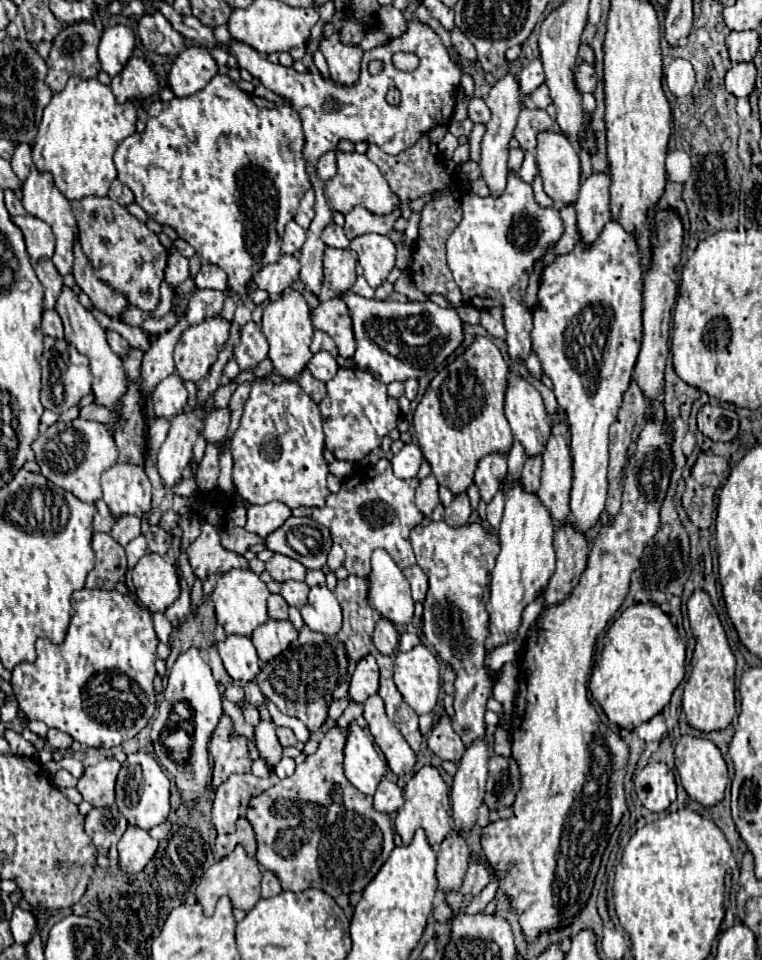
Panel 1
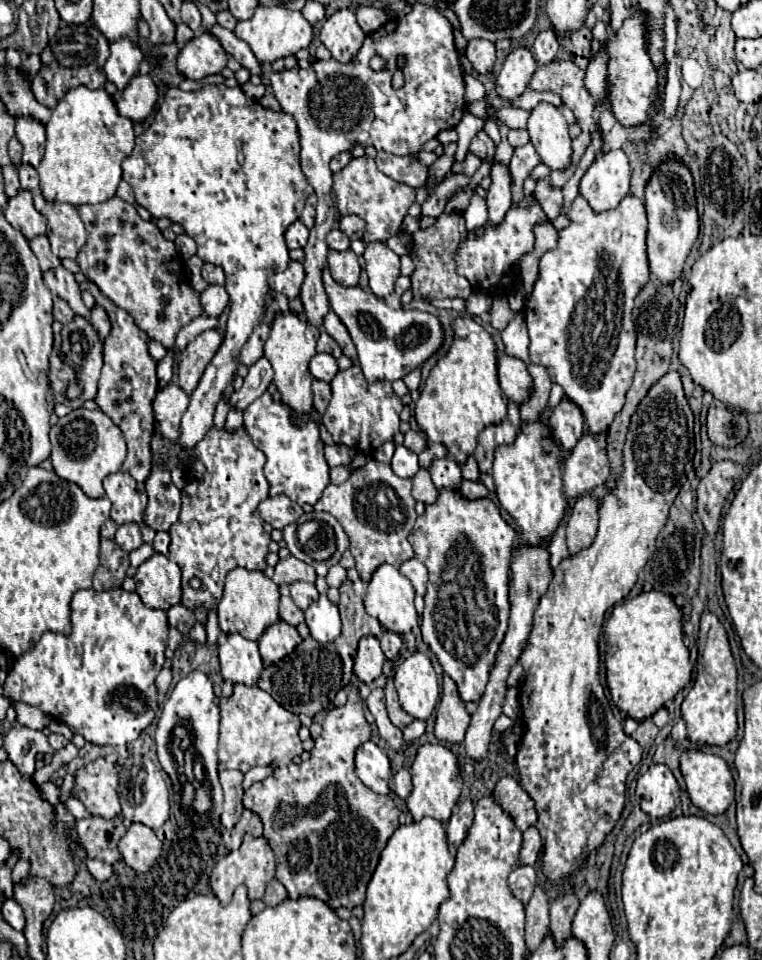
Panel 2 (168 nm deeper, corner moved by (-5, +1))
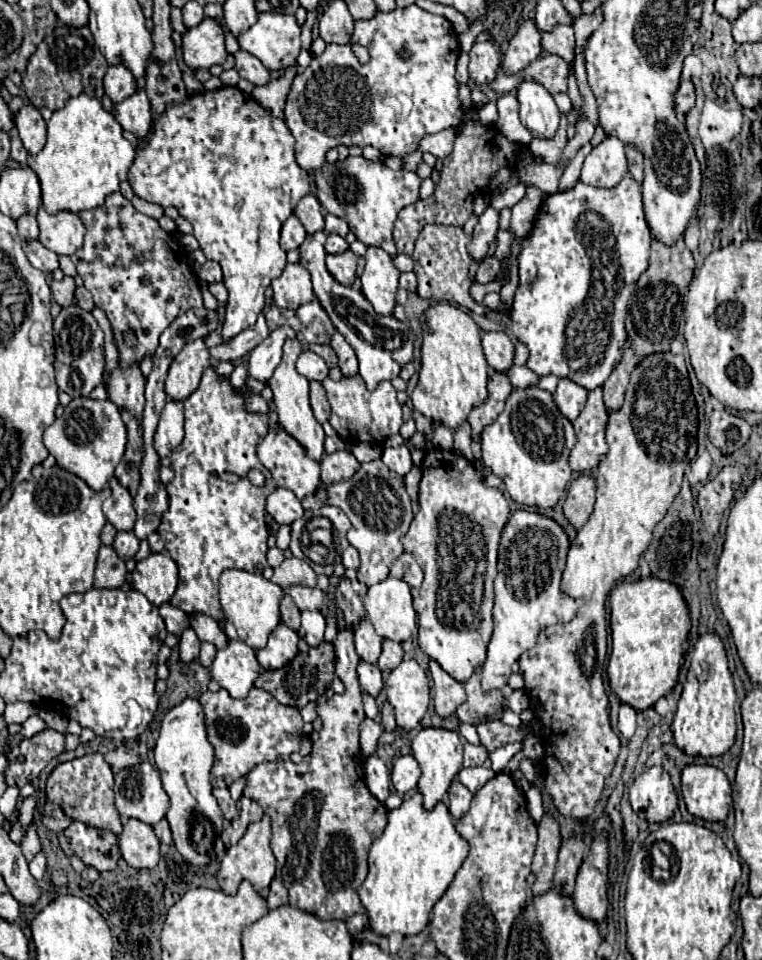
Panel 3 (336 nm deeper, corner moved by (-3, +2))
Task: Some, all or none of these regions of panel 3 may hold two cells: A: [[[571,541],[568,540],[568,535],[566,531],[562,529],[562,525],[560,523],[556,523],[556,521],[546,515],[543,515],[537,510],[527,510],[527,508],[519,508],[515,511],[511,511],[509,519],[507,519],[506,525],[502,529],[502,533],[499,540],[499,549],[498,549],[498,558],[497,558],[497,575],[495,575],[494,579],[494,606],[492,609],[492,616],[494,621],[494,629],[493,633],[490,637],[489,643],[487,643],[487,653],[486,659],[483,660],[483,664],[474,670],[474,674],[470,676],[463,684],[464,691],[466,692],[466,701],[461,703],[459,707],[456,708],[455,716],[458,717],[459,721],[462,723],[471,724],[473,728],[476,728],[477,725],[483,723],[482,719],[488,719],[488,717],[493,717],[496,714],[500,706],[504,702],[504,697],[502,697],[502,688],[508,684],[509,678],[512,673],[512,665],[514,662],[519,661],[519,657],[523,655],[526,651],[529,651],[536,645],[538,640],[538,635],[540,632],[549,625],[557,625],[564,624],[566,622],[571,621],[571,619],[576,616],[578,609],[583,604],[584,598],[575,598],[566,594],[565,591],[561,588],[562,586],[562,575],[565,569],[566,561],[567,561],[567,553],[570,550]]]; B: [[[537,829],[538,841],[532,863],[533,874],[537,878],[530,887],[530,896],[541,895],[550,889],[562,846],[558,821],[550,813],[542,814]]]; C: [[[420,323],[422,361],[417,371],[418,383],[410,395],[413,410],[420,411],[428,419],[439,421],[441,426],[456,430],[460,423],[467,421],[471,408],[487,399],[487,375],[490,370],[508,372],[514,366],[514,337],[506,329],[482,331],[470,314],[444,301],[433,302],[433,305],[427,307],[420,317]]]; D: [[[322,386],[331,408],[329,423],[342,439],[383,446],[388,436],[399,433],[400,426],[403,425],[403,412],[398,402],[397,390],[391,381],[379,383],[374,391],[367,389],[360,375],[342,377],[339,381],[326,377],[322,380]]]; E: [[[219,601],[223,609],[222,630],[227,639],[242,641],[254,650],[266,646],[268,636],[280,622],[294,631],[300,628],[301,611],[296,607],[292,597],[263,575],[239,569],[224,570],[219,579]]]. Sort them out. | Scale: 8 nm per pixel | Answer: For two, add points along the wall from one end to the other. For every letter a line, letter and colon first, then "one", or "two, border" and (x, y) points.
A: two, border (481, 666), (481, 688), (484, 691), (492, 688), (499, 688), (501, 690)
B: one
C: two, border (482, 331), (480, 333), (482, 354), (490, 369)
D: one
E: two, border (284, 593), (278, 605), (281, 621)

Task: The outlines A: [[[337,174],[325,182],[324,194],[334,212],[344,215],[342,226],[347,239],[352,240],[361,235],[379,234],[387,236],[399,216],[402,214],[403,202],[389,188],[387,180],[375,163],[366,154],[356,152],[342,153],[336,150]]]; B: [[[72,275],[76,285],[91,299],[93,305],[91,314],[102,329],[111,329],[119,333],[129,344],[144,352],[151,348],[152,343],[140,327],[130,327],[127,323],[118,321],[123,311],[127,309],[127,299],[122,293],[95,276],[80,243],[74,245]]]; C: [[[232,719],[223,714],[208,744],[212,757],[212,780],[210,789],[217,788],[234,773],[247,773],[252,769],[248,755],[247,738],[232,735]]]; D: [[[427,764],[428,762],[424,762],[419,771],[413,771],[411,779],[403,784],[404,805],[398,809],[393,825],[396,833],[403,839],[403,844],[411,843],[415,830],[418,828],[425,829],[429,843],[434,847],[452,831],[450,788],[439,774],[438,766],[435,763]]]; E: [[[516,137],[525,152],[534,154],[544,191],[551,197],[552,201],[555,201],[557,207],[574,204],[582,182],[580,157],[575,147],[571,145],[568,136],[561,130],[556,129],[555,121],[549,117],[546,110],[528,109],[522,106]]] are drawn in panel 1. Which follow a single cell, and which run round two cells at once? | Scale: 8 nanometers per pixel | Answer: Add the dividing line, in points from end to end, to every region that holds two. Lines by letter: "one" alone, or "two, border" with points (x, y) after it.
A: two, border (401, 207), (395, 208), (390, 213), (375, 214), (361, 205), (357, 205), (344, 215)
B: two, border (93, 306), (105, 313), (117, 320)
C: one
D: one
E: two, border (555, 128), (546, 129), (537, 134), (534, 153)

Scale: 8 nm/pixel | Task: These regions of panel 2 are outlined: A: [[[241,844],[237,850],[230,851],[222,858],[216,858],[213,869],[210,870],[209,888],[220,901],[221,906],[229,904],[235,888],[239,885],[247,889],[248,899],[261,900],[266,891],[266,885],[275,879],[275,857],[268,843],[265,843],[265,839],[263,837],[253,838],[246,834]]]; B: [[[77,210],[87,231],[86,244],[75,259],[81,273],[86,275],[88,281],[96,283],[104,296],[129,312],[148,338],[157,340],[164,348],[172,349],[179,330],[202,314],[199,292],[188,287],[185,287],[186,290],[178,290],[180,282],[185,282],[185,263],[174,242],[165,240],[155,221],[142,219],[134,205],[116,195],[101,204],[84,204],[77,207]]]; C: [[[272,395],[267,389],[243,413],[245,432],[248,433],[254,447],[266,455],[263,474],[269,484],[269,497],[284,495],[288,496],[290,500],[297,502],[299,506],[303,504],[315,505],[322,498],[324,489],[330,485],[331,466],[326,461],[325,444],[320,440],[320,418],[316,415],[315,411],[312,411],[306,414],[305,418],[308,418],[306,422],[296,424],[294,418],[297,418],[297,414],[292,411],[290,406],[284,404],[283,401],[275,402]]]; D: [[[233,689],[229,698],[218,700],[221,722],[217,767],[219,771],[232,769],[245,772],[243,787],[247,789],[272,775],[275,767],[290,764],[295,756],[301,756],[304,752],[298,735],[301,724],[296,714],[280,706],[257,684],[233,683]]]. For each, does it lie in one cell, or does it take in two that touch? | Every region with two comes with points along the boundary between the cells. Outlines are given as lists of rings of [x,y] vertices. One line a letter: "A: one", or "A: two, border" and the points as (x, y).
A: one
B: one
C: one
D: two, border (274, 767), (267, 763), (251, 768), (245, 773)

